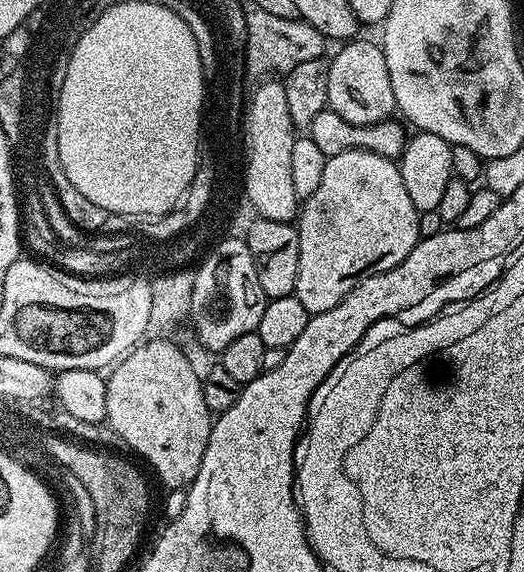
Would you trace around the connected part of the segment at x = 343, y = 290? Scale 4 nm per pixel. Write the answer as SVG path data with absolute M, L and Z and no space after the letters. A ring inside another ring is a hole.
M344 150L328 155L319 188L304 199L296 223L299 272L296 296L310 315L322 314L338 306L362 278L382 274L400 264L420 239L419 212L403 188L400 165L370 150Z

